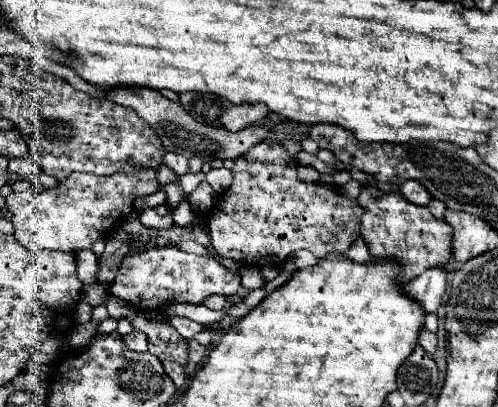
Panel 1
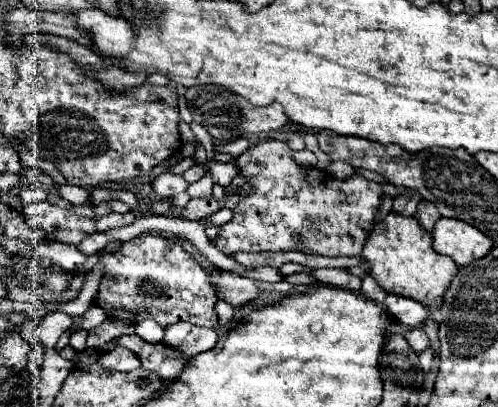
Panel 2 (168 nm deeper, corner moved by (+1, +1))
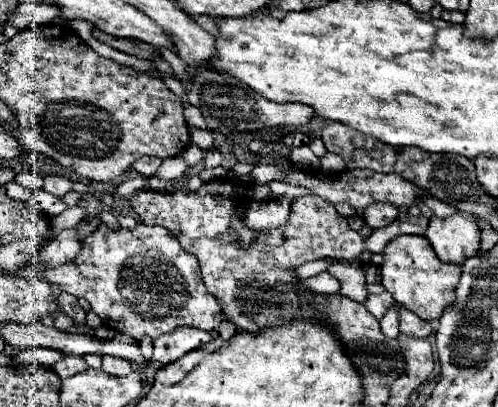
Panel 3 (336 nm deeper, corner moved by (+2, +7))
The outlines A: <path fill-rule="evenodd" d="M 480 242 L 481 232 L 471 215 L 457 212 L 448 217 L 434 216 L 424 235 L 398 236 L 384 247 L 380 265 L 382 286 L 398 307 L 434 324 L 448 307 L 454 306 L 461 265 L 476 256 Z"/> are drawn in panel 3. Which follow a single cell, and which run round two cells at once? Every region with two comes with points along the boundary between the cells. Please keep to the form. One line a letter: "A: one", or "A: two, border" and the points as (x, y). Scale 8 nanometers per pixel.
A: two, border (425, 235), (434, 253), (443, 262), (460, 265)

